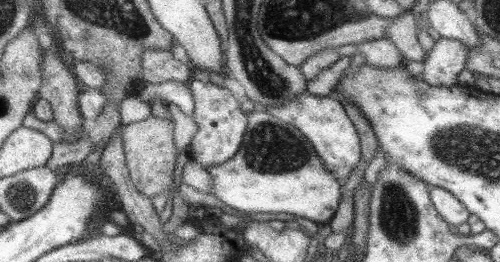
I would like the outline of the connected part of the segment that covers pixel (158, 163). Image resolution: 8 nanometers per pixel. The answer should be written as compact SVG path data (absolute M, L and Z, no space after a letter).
M152 116L147 120L125 126L122 139L131 183L135 189L151 199L162 195L174 183L174 168L178 155L174 139L174 124L169 119Z

